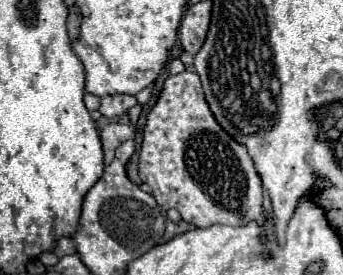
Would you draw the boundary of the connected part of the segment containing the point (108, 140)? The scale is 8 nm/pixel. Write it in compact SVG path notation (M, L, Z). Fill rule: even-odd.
M113 122L113 124L107 124L101 132L101 144L103 144L103 152L105 152L105 164L109 164L115 156L115 150L121 142L125 140L133 140L135 138L135 130L133 126L127 126L127 124L119 124L119 122Z

